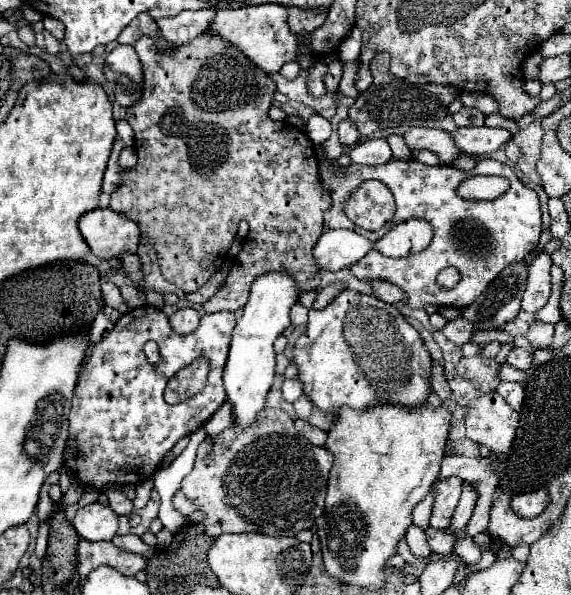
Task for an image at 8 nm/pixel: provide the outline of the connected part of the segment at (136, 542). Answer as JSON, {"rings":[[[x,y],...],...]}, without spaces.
{"rings":[[[114,536],[112,542],[116,546],[122,546],[124,550],[136,552],[136,554],[140,554],[144,558],[152,558],[156,554],[156,550],[152,546],[148,546],[140,536]]]}

